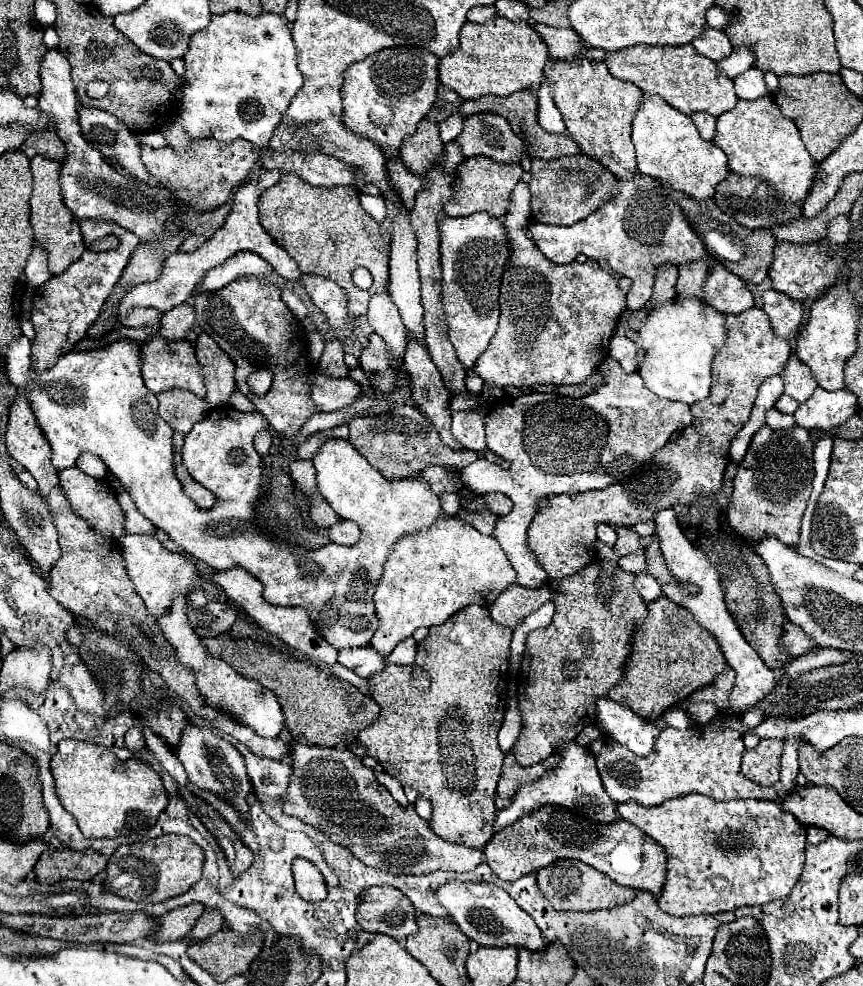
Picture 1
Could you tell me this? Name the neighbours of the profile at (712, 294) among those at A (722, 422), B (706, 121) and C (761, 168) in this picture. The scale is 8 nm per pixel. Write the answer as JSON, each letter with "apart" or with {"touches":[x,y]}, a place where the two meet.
{"A":{"touches":[740,312]},"B":"apart","C":"apart"}

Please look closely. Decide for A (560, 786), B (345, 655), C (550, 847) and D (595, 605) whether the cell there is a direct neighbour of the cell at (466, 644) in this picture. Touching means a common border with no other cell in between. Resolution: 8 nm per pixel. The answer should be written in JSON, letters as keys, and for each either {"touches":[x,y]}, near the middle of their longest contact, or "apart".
{"A":{"touches":[494,820]},"B":{"touches":[379,671]},"C":{"touches":[489,839]},"D":{"touches":[499,623]}}

